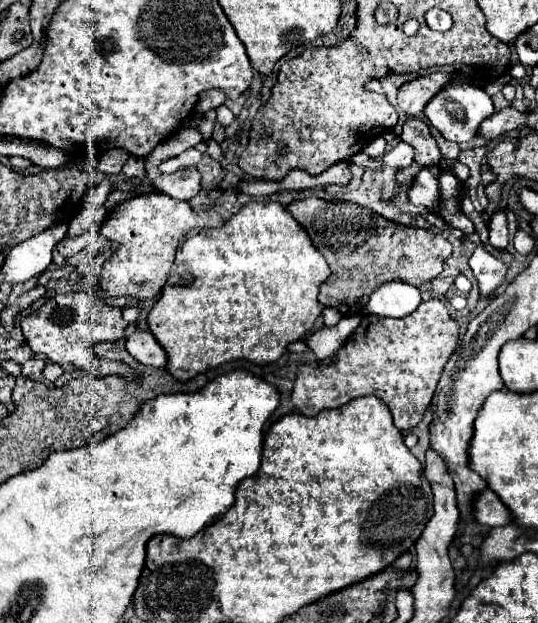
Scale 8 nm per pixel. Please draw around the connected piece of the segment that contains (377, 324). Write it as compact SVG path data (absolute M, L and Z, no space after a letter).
M430 298L422 302L412 314L404 318L388 318L388 316L382 318L382 316L366 314L360 326L356 328L356 334L352 334L346 340L346 344L336 352L334 362L330 366L302 364L298 368L294 390L292 390L292 402L298 408L298 412L302 412L304 416L316 416L320 410L340 408L342 404L358 396L374 394L388 404L394 416L394 426L402 432L408 432L422 420L426 408L430 406L430 400L438 384L438 378L444 370L444 364L448 362L456 346L458 346L458 324L450 316L446 308L446 300L442 298Z

